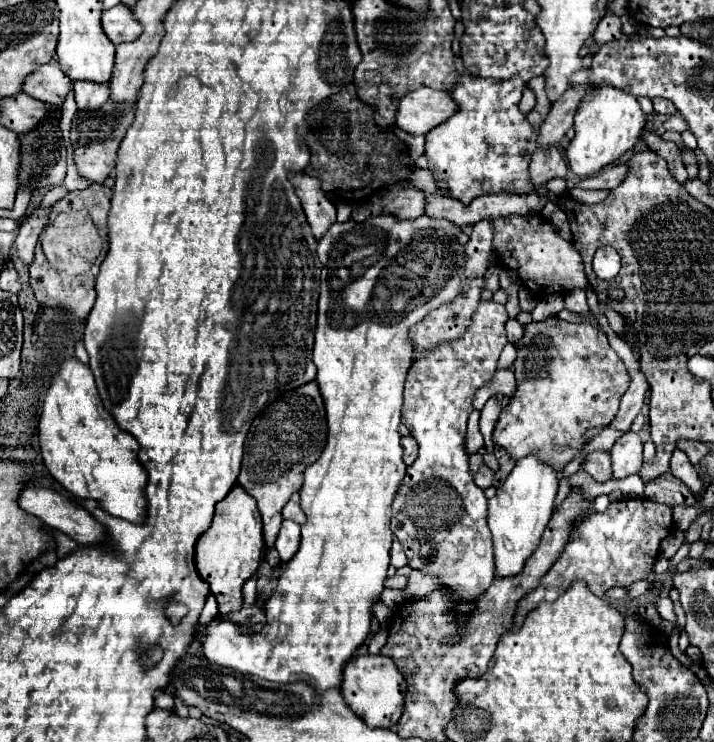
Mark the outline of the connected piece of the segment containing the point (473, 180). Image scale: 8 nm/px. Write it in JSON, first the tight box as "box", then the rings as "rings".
{"box":[426,73,538,205],"rings":[[[458,73],[456,83],[450,91],[452,99],[458,103],[458,111],[446,119],[442,125],[434,127],[426,133],[426,157],[430,163],[430,171],[436,175],[440,189],[444,189],[450,197],[460,199],[468,205],[476,195],[486,193],[532,193],[534,187],[528,175],[528,163],[536,149],[538,131],[530,127],[526,117],[520,113],[518,103],[526,89],[526,81],[520,75],[512,75],[512,79],[484,79],[468,73]]]}

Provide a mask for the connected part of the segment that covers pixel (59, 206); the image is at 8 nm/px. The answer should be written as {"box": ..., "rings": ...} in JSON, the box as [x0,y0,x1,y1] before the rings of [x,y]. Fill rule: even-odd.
{"box":[52,183,112,235],"rings":[[[92,183],[88,189],[84,191],[70,191],[64,199],[60,199],[58,203],[52,205],[52,219],[62,213],[62,211],[78,211],[78,209],[86,209],[92,217],[92,221],[96,223],[96,227],[100,229],[100,233],[104,235],[104,227],[106,227],[106,215],[110,209],[110,197],[112,197],[112,189],[100,185],[100,183]]]}

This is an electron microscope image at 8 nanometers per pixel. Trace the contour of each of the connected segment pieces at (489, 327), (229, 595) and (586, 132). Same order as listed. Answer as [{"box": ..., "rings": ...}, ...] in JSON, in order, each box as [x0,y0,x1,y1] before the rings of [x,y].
[{"box":[392,299,508,613],"rings":[[[480,299],[472,323],[468,331],[460,339],[452,339],[448,343],[440,343],[438,347],[426,349],[422,357],[414,361],[410,367],[406,389],[404,389],[404,407],[402,407],[402,423],[410,429],[414,439],[418,441],[418,457],[406,469],[406,475],[394,495],[392,503],[392,533],[404,547],[408,557],[408,565],[412,569],[422,569],[440,579],[440,585],[446,585],[452,591],[452,597],[458,599],[460,613],[468,613],[474,607],[470,605],[478,599],[494,579],[494,547],[490,529],[486,525],[486,495],[474,483],[474,475],[470,471],[470,455],[466,451],[466,423],[468,415],[474,411],[472,399],[480,387],[492,381],[498,357],[506,345],[504,323],[508,321],[504,305],[496,301]]]},{"box":[196,485,264,613],"rings":[[[236,485],[232,491],[216,505],[216,513],[210,529],[200,535],[196,543],[196,569],[202,579],[208,581],[212,595],[218,599],[220,613],[238,611],[242,605],[242,585],[252,577],[260,563],[260,551],[264,547],[262,519],[256,505],[244,487]]]},{"box":[566,83,646,177],"rings":[[[608,83],[590,87],[580,103],[580,109],[574,115],[576,135],[570,147],[566,149],[570,169],[578,177],[596,175],[604,165],[620,159],[628,149],[634,147],[634,143],[640,139],[644,131],[644,125],[646,125],[646,115],[632,93],[620,91],[618,87],[612,87]]]}]

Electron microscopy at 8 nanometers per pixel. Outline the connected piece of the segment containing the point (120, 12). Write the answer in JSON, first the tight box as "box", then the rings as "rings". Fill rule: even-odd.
{"box":[102,5,142,45],"rings":[[[118,5],[118,7],[104,11],[102,29],[114,45],[120,45],[124,41],[134,41],[142,33],[142,27],[132,17],[132,9],[126,5]]]}

